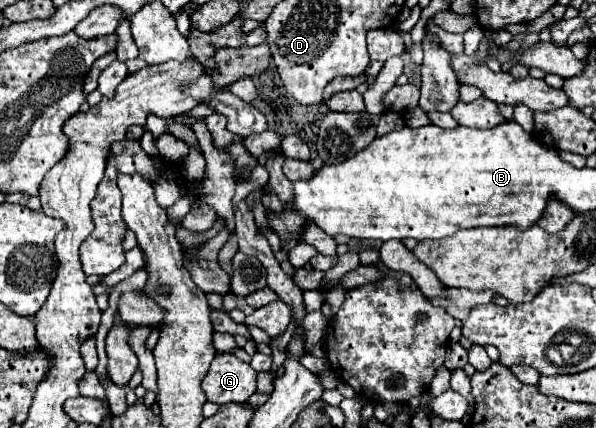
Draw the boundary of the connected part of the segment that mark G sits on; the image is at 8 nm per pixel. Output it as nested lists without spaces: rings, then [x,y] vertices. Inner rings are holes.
[[[224,353],[212,361],[210,371],[202,381],[202,389],[212,403],[242,403],[256,393],[256,375],[258,373],[250,363]]]

